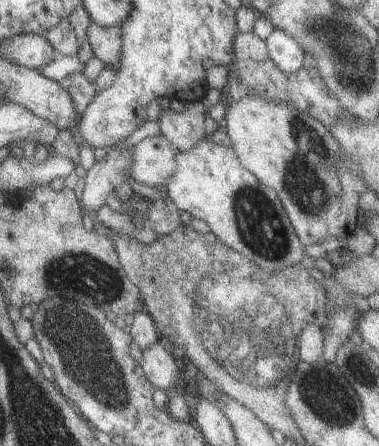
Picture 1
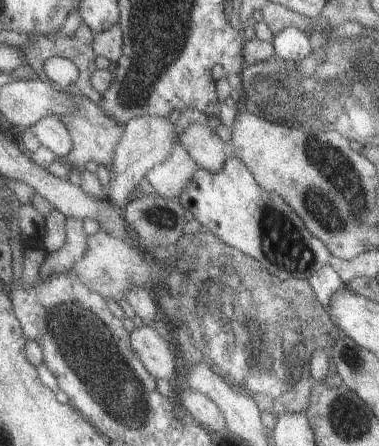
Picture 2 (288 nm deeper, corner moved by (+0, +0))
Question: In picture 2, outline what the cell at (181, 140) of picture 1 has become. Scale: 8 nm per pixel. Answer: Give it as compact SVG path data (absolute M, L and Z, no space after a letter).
M189 124L179 136L177 144L185 148L189 158L203 170L219 172L223 168L223 162L227 160L229 148L217 138L209 126L203 124Z

